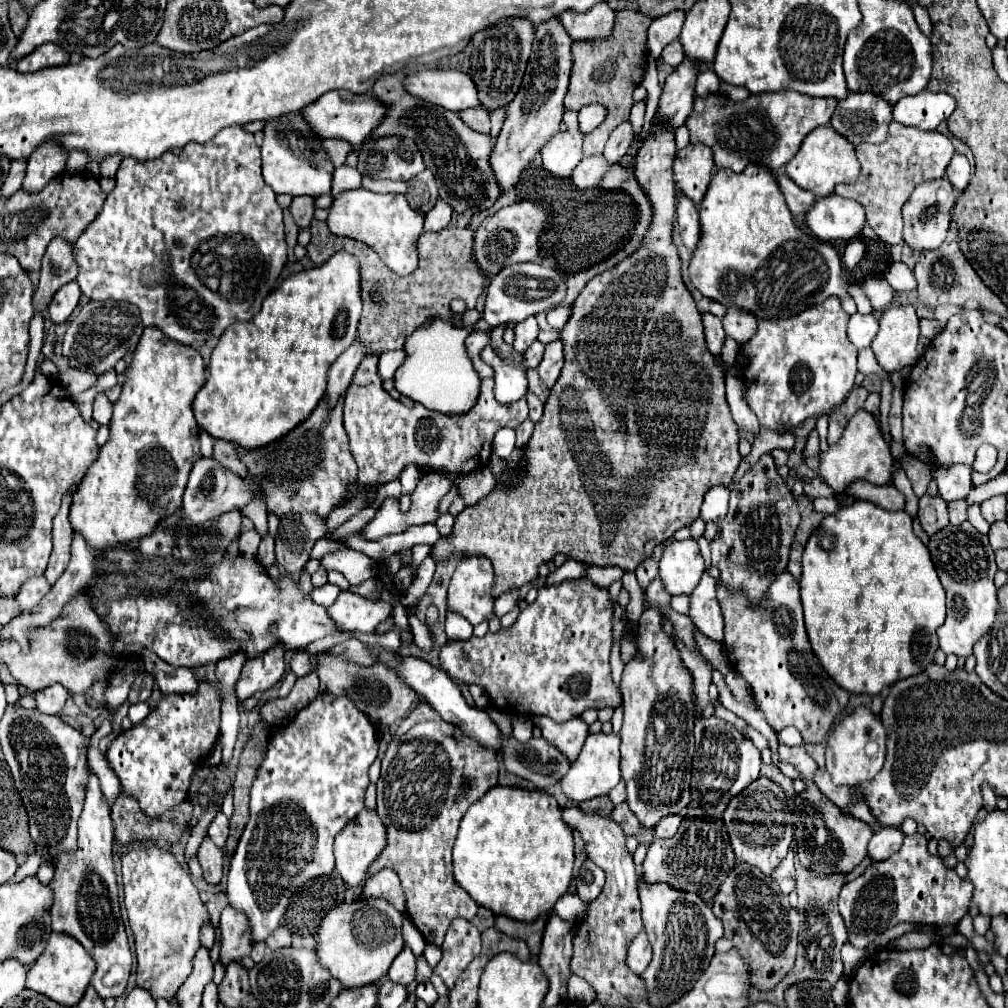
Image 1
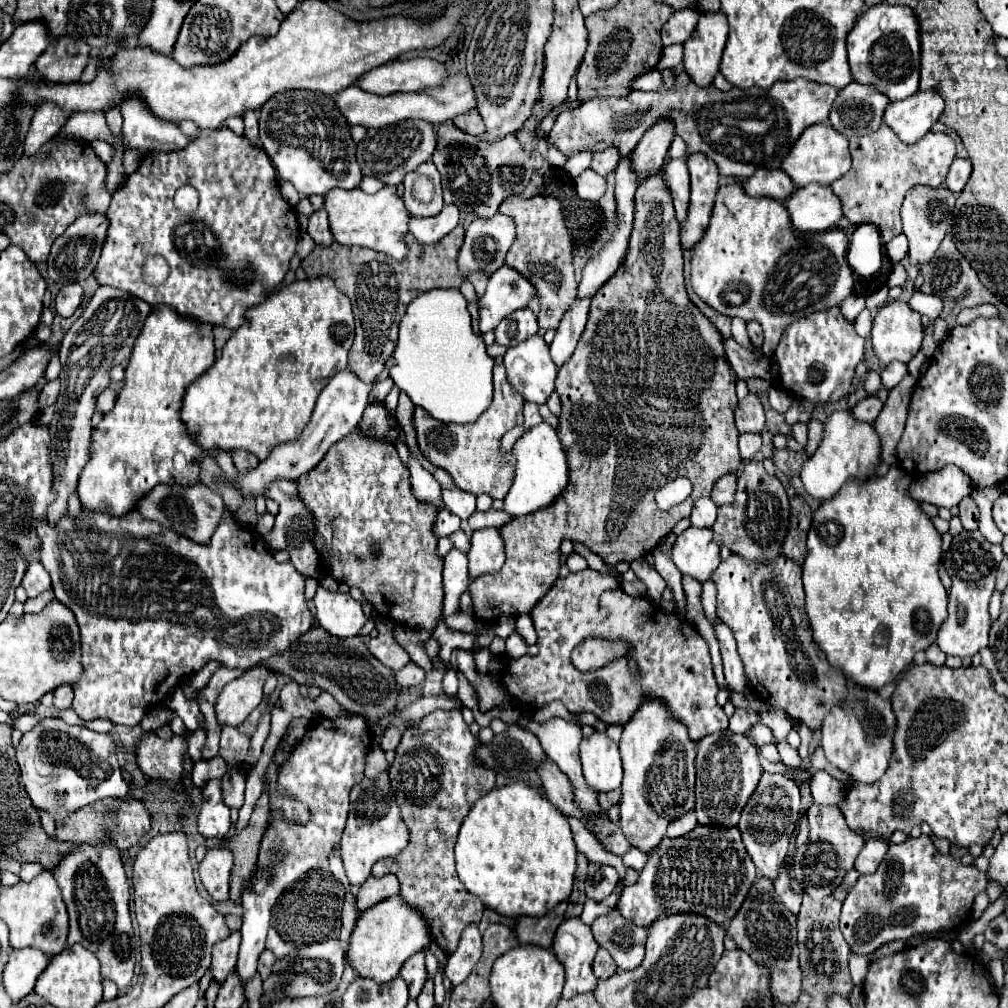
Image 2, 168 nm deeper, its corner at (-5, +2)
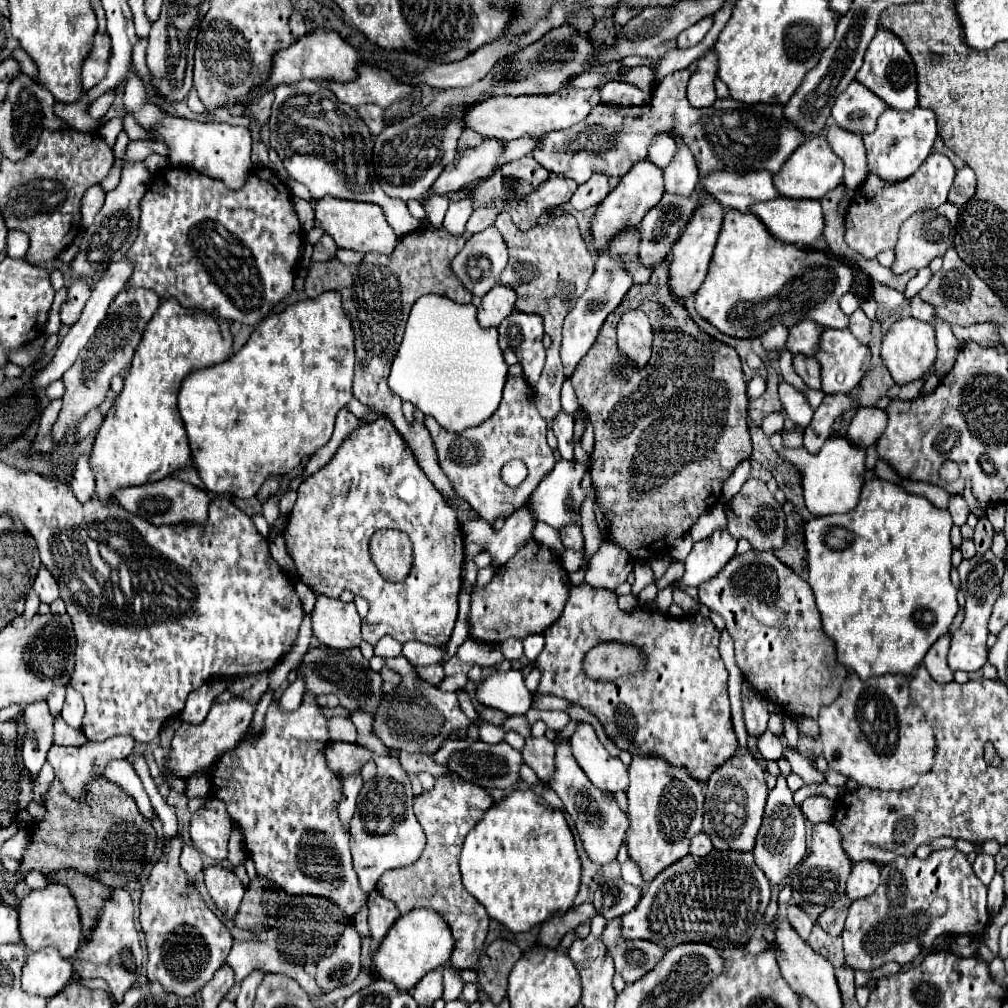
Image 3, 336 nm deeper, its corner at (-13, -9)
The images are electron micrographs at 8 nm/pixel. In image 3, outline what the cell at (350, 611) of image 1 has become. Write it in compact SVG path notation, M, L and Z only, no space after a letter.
M317 597L313 607L313 635L323 647L353 649L361 643L361 617L355 603Z

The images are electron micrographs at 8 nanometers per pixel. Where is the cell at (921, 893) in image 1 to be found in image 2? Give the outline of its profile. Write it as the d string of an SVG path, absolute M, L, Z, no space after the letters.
M923 834L903 844L891 844L877 872L859 876L843 902L839 928L851 952L865 956L893 940L949 930L969 920L973 900L985 888L987 874L961 864L961 858L941 854L933 840Z

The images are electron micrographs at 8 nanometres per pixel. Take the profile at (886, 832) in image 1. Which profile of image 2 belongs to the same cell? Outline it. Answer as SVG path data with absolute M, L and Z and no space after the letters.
M867 838L867 840L865 840L865 846L863 846L863 850L859 852L853 868L855 868L859 874L873 874L873 872L877 870L877 866L881 864L887 848L889 848L889 844L887 844L885 840Z

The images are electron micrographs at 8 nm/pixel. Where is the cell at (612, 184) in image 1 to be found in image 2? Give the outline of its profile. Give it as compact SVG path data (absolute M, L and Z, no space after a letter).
M585 170L581 176L575 178L575 192L581 198L597 202L605 192L605 178L593 170Z

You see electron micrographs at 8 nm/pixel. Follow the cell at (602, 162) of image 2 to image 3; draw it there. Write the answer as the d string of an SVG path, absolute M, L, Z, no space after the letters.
M595 173L587 183L581 183L571 197L571 205L575 209L587 209L595 203L601 203L609 193L609 177L603 173Z

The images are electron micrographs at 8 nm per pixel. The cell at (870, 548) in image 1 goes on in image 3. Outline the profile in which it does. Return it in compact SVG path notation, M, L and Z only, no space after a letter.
M873 477L869 481L865 481L863 489L861 489L861 499L857 503L857 507L849 513L835 513L835 515L825 515L825 517L815 517L811 521L807 521L805 525L805 539L807 539L807 563L809 563L809 579L811 581L811 589L815 595L815 603L817 609L821 613L821 623L823 623L823 631L827 633L827 637L835 643L835 653L839 663L843 663L845 667L853 669L859 679L867 681L871 677L881 677L885 673L901 673L901 675L909 675L913 673L925 653L929 651L929 647L943 635L947 633L949 625L953 623L953 617L959 609L957 603L957 589L953 587L951 579L949 579L949 571L951 571L951 539L949 539L949 529L951 529L953 521L947 509L937 509L929 499L921 497L921 495L911 495L907 491L903 491L901 487L883 481L879 477Z

